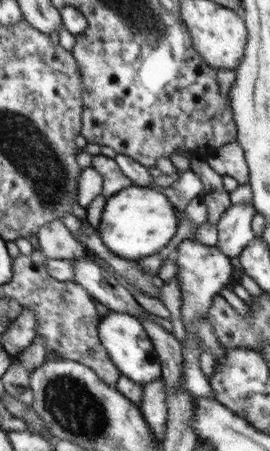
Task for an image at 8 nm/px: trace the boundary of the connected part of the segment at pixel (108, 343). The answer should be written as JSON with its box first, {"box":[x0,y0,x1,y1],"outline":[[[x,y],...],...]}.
{"box":[98,311,161,386],"outline":[[[108,311],[103,314],[98,323],[98,337],[109,358],[118,368],[120,375],[124,375],[141,386],[161,377],[160,360],[157,358],[156,350],[143,328],[141,320],[138,318],[129,316],[125,312]]]}

